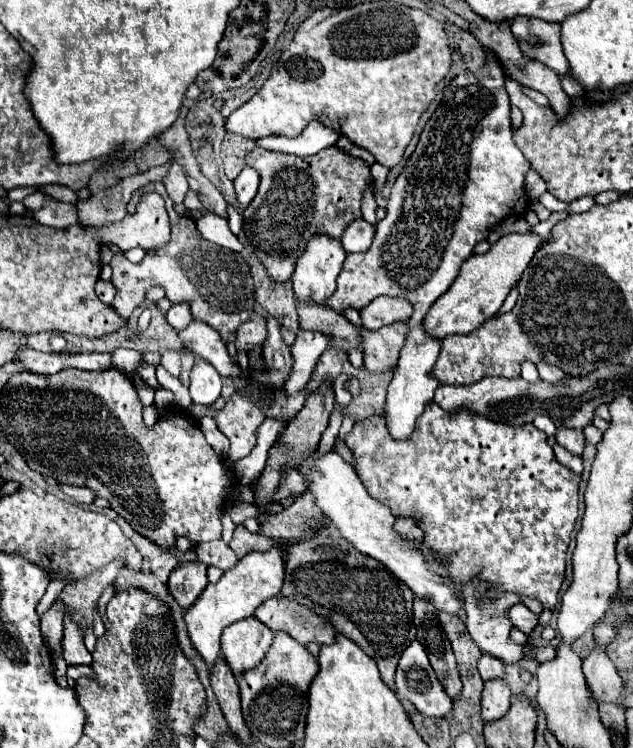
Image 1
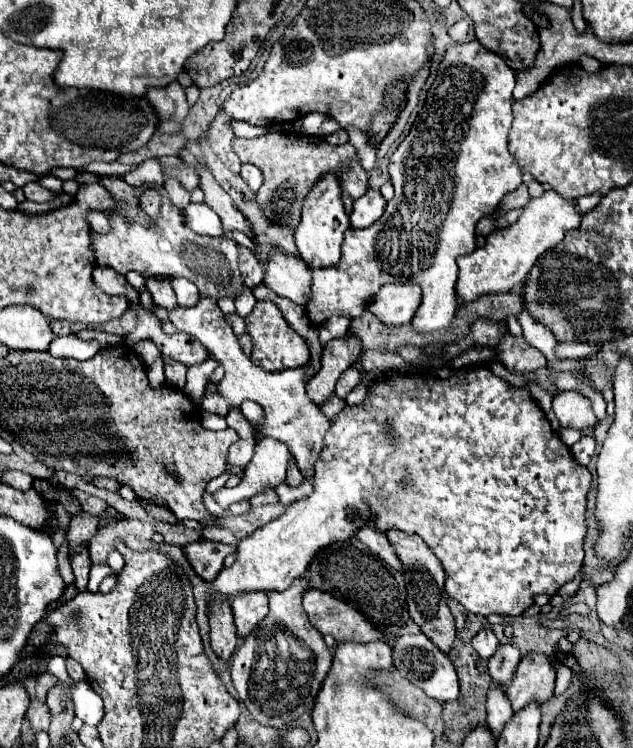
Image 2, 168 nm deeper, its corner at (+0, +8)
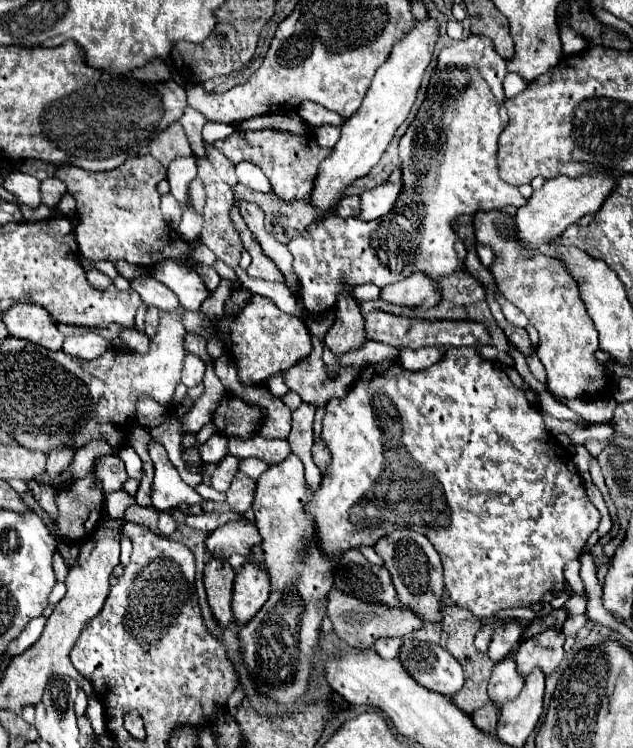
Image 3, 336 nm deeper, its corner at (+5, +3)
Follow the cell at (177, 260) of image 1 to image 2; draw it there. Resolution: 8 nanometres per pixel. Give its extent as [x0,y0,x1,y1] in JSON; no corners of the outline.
[91,178,243,302]

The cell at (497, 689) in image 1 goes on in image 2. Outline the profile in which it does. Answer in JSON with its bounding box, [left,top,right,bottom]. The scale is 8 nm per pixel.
[489,644,521,688]

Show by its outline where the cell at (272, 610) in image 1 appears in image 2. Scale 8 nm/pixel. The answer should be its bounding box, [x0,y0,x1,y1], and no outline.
[303,588,383,642]

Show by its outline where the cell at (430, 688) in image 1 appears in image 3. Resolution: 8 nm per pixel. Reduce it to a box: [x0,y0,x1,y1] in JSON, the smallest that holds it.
[400,637,462,697]

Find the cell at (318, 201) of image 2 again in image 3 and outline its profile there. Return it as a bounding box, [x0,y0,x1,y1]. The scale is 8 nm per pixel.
[312,17,438,215]

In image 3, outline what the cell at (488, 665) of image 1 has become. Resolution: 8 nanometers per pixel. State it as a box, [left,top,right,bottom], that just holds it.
[474,625,492,653]

